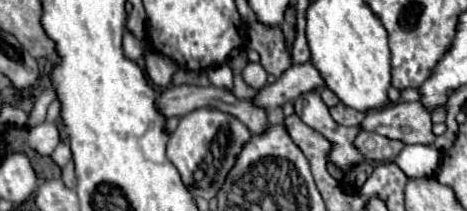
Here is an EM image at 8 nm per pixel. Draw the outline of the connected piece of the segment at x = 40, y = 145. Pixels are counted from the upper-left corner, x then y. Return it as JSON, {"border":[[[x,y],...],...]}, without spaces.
{"border":[[[42,123],[30,129],[28,145],[40,155],[52,155],[56,145],[60,143],[60,133],[54,123]]]}

